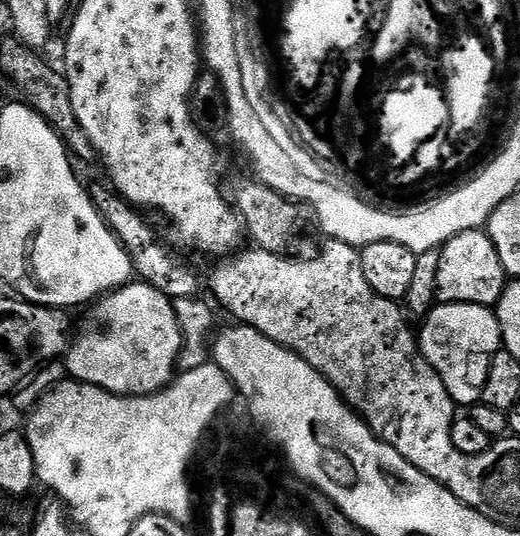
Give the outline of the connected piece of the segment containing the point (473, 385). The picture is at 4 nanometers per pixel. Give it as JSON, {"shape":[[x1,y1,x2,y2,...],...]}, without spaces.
{"shape":[[444,302,442,304,436,305,435,309,431,311,430,314,426,315,422,319,423,331,420,329,417,334,417,341,419,344,419,349,422,350,424,358,429,360,429,364,433,367,438,374,441,376,441,380,445,384,445,388,449,392,449,396,454,400,456,407,459,408,470,408,482,399,483,396,483,385,485,380,489,376,489,364,491,363,491,357,501,349,501,343,503,337,499,331,499,319,495,316,495,311,489,306,478,306,477,304,471,304,469,302]]}

